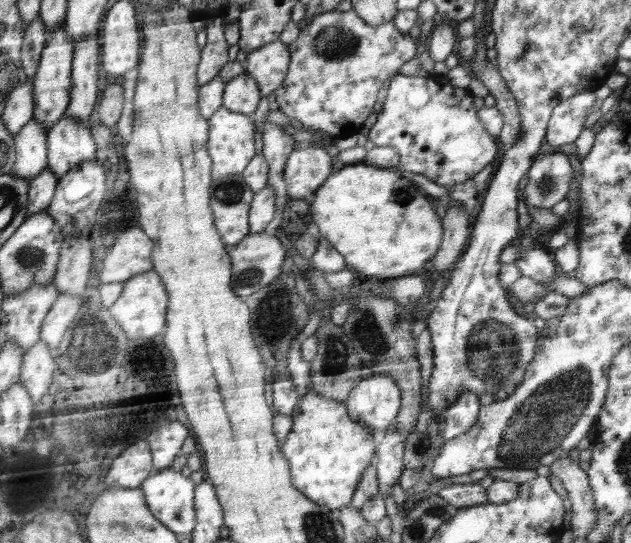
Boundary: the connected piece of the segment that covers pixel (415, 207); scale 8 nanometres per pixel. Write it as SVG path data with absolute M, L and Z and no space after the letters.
M367 162L341 165L314 194L309 212L320 237L329 241L343 255L348 268L355 268L367 276L383 280L417 275L429 260L435 258L443 242L444 223L439 222L431 202L415 192L407 178L397 176L391 169L376 167Z

